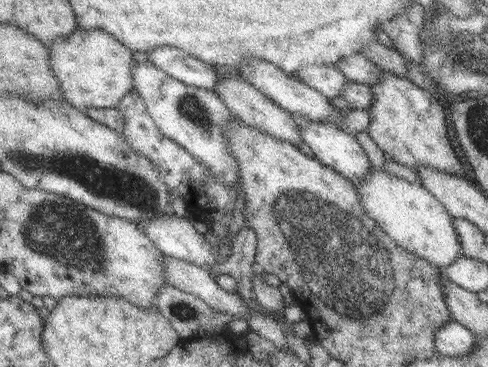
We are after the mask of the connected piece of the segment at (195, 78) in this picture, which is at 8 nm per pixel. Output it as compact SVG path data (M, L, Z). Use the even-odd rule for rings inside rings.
M169 45L155 47L146 53L151 64L175 80L191 87L215 90L219 76L213 65Z

